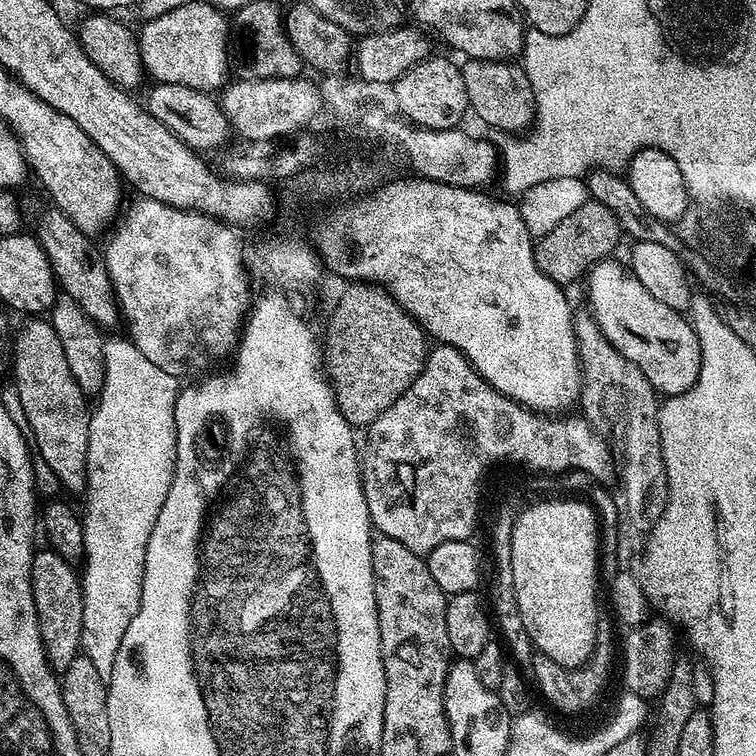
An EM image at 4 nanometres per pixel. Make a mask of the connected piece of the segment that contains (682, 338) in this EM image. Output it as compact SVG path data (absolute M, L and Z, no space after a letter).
M609 258L593 264L587 273L591 316L609 342L642 370L661 397L689 392L700 373L700 343L689 317L658 302L636 275L621 264L616 258Z

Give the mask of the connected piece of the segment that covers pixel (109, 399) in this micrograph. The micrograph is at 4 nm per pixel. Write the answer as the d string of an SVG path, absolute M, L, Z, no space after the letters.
M105 339L104 342L104 385L89 422L88 483L86 497L88 505L82 508L84 522L84 559L82 583L84 586L84 609L82 622L84 633L80 639L82 655L90 658L103 680L110 678L114 670L114 658L122 637L126 634L134 614L138 614L142 603L142 582L144 581L144 559L154 522L158 522L158 510L166 502L166 494L172 485L176 469L176 423L174 410L180 396L181 381L166 374L138 350L131 339Z

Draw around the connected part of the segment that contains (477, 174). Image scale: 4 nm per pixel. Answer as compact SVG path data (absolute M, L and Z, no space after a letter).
M459 127L429 132L424 130L410 154L412 164L419 175L425 180L437 180L443 184L453 184L459 188L483 189L484 184L492 180L492 175L498 172L498 148L488 140L479 140L468 132L460 132Z

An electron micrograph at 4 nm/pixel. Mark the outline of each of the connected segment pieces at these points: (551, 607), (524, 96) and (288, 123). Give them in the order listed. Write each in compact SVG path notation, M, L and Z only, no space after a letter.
M544 500L541 504L529 503L519 515L513 528L511 563L514 572L514 596L517 599L522 626L526 626L526 634L532 640L533 649L546 654L546 658L558 662L558 666L563 668L583 668L591 660L592 651L596 649L596 630L601 619L600 612L596 609L596 560L598 564L598 521L592 504L584 500Z
M468 60L462 71L466 82L468 106L473 117L476 115L482 123L497 128L500 134L520 134L533 123L536 99L532 93L530 78L519 63Z
M306 76L290 79L243 78L233 79L219 97L221 108L237 137L244 140L278 140L305 129L308 122L321 113L322 100L319 85Z

